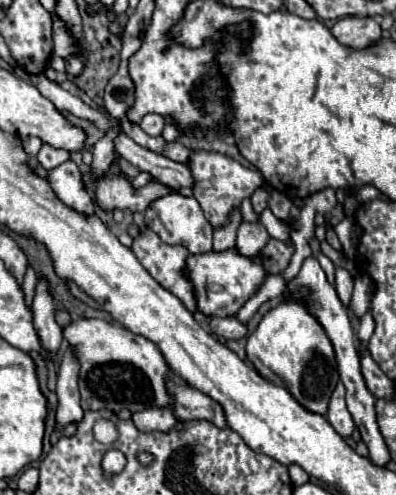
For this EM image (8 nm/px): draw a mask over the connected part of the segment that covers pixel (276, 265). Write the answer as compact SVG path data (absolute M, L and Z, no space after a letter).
M270 239L268 245L260 251L260 255L264 257L264 267L268 269L268 273L280 273L288 265L292 253L294 253L294 247L290 243L282 243L276 239Z

